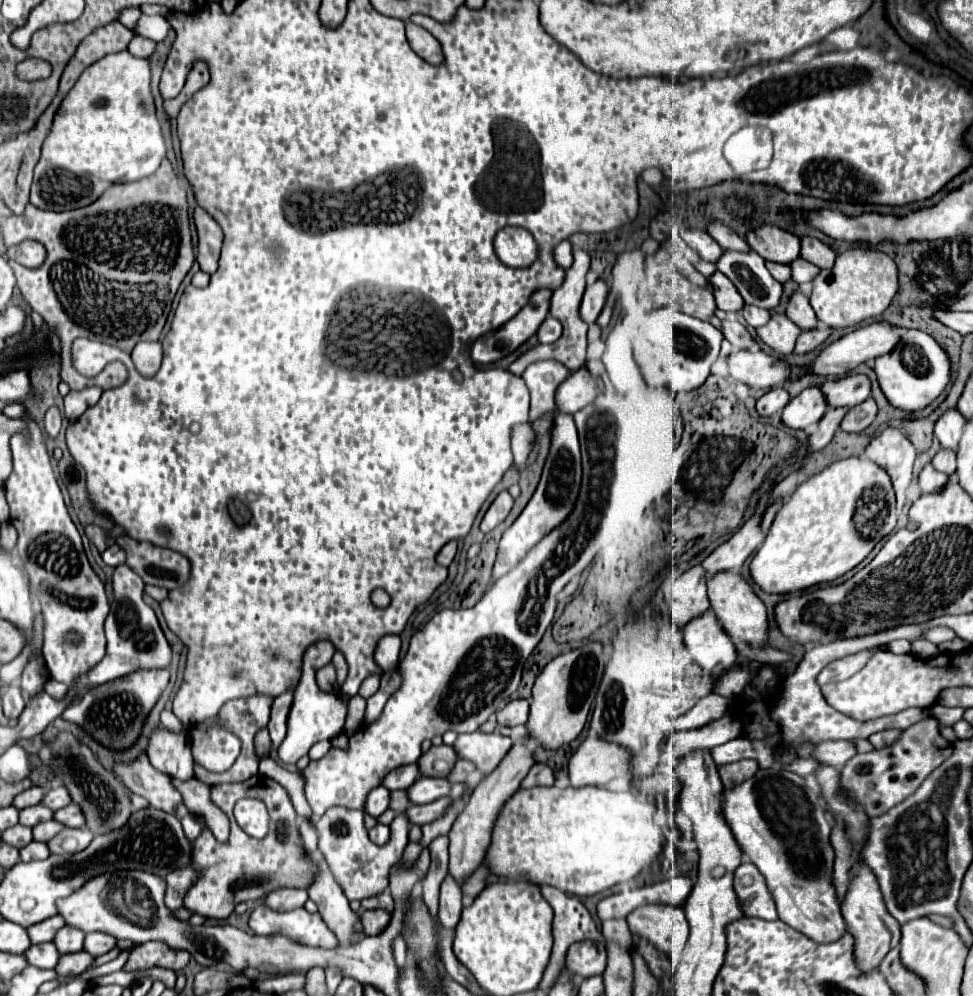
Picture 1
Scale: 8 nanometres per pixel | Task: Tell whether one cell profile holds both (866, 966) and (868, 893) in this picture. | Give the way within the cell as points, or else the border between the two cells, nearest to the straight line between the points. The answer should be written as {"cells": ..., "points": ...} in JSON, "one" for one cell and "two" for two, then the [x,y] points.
{"cells":"one","points":[[870,930]]}

